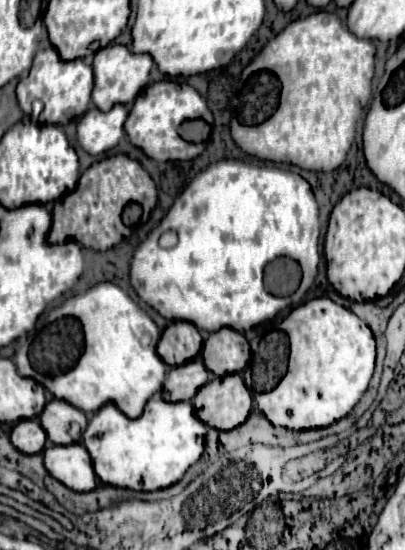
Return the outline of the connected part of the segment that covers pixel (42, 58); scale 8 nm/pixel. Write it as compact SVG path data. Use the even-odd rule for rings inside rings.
M54 48L40 50L34 56L34 64L32 64L28 76L22 78L16 88L16 96L18 96L18 104L20 104L22 112L30 114L32 102L38 98L44 102L44 110L40 112L40 122L56 124L56 126L64 126L64 124L80 118L88 108L90 92L92 92L92 68L82 58L70 60L70 62L60 60L60 56Z

